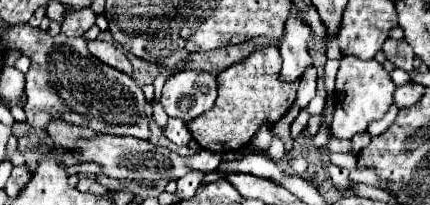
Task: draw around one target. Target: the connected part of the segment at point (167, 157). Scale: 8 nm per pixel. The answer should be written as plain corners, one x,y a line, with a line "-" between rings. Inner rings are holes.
98,135
92,141
78,141
74,153
82,157
82,161
94,161
104,167
106,177
114,179
142,179
142,181
158,181
158,179
172,179
178,181
192,169
212,171
218,165
218,155
212,151
202,149
194,155
178,155
168,147
156,147
148,141
134,141
134,137
116,137
116,135
-
140,145
140,147
138,147

